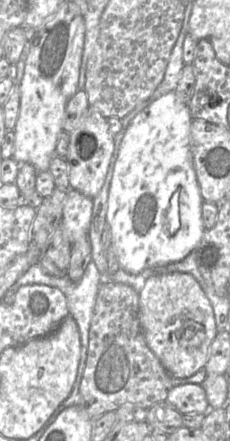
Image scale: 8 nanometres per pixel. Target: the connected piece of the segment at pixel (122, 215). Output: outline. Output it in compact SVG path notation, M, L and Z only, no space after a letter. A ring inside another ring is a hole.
M171 91L148 104L142 111L132 118L128 127L125 128L126 132L120 143L118 157L114 165L110 182L106 219L111 231L113 251L117 257L120 269L129 274L139 274L147 268L160 267L184 259L196 248L205 232L201 215L202 204L204 201L201 197L190 153L190 125L192 121L193 118L187 103L180 101L175 92Z

